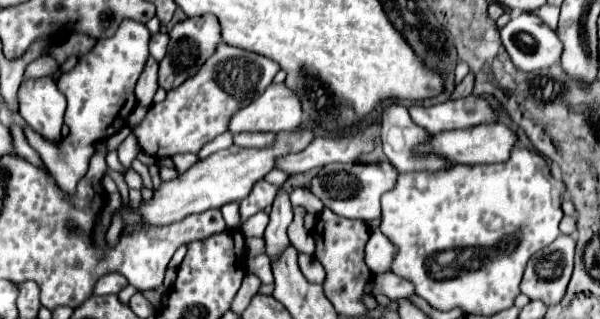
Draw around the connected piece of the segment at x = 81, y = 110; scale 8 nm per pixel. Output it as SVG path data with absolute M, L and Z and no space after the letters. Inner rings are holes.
M124 19L118 31L108 39L98 39L96 45L78 57L78 63L74 69L62 73L58 79L58 89L64 93L67 101L67 109L76 109L76 117L72 117L72 127L66 137L60 141L48 141L32 129L24 129L30 145L38 151L42 157L46 169L52 173L60 189L74 193L78 181L86 173L86 165L90 163L90 157L94 153L92 143L98 139L106 139L114 133L118 133L128 123L128 115L136 107L134 87L144 71L144 65L148 61L148 29L144 23Z

